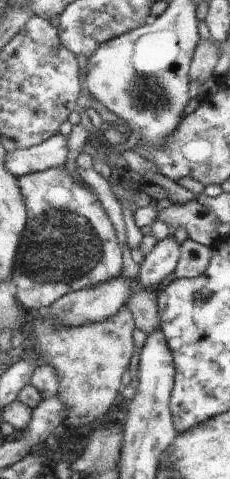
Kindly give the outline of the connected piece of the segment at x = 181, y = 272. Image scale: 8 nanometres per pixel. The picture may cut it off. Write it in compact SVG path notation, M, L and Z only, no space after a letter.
M192 239L181 244L180 260L175 272L177 279L195 279L201 277L210 266L213 250Z

